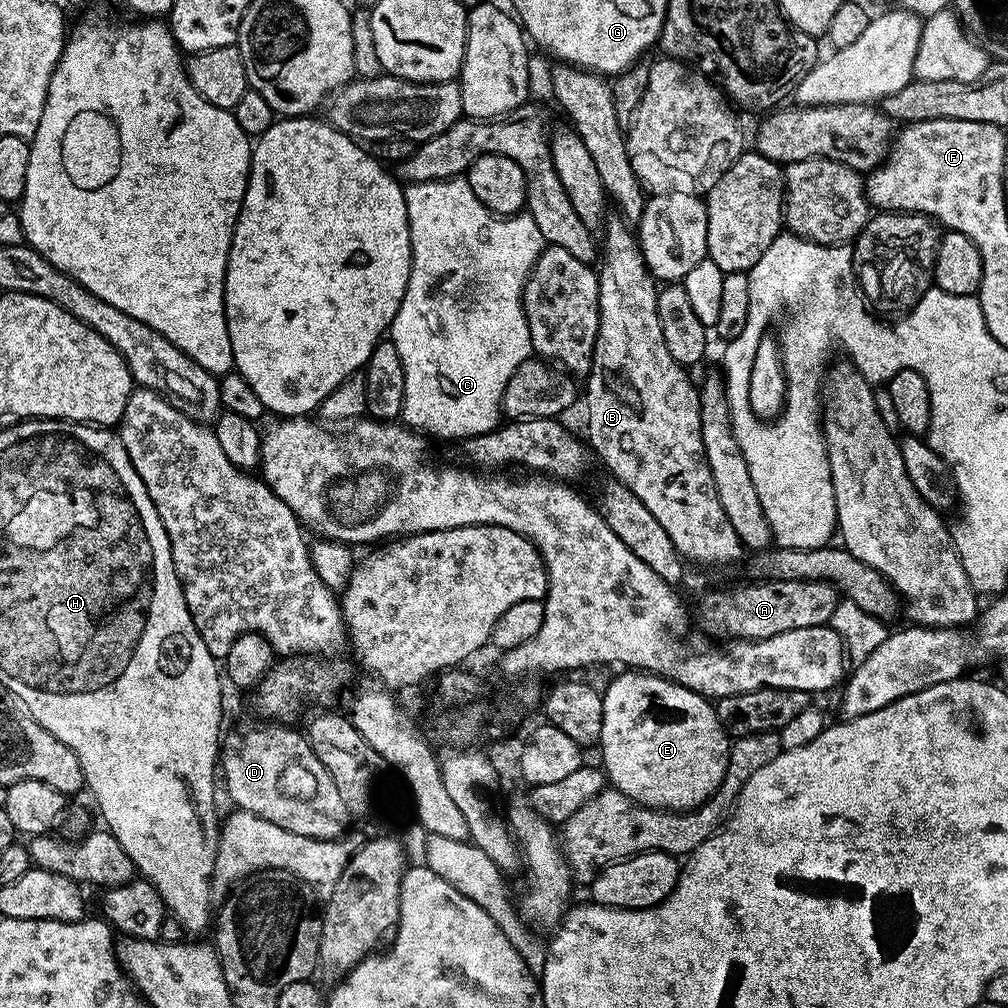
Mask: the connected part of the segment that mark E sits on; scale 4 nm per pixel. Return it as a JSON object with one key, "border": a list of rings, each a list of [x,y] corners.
{"border":[[[624,670],[621,673],[621,676],[614,677],[609,682],[608,689],[603,689],[602,692],[604,701],[602,702],[602,734],[600,735],[599,748],[604,759],[602,771],[607,783],[611,787],[617,788],[622,794],[629,796],[631,800],[637,800],[639,804],[644,804],[648,808],[663,808],[669,812],[690,812],[692,809],[704,805],[720,790],[721,784],[724,781],[724,775],[728,770],[728,753],[730,751],[729,733],[724,731],[713,701],[694,690],[683,688],[681,684],[676,684],[673,680],[666,680],[664,677],[650,672]]]}

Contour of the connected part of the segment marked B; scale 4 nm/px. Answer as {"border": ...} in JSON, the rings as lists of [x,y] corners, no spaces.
{"border":[[[612,214],[603,221],[602,235],[602,260],[604,265],[599,265],[600,289],[598,290],[598,306],[600,307],[600,321],[598,322],[598,338],[594,342],[594,354],[592,355],[592,368],[589,370],[586,383],[588,383],[588,436],[587,443],[591,451],[600,455],[600,460],[612,471],[611,475],[620,483],[626,485],[632,493],[658,518],[662,530],[670,534],[670,542],[681,554],[685,561],[693,560],[696,564],[736,564],[746,556],[746,549],[741,544],[734,526],[730,526],[730,518],[726,518],[726,510],[722,510],[722,502],[718,502],[718,490],[714,490],[714,478],[710,474],[710,466],[706,462],[706,454],[702,446],[702,430],[700,429],[700,393],[697,385],[687,376],[685,365],[674,362],[670,358],[670,350],[666,350],[666,338],[662,338],[662,322],[658,322],[658,291],[657,281],[654,279],[648,267],[644,264],[644,255],[640,253],[640,243],[627,220],[619,215]]]}

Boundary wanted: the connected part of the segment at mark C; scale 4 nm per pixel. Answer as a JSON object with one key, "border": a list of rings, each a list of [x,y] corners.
{"border":[[[464,178],[408,184],[404,188],[404,201],[408,211],[408,229],[412,243],[412,273],[408,279],[406,294],[398,306],[398,314],[394,314],[390,329],[392,345],[398,350],[398,358],[402,358],[402,370],[406,374],[403,423],[429,437],[441,436],[444,440],[457,440],[457,442],[470,436],[493,432],[502,420],[500,400],[504,397],[506,382],[510,382],[514,370],[533,355],[530,326],[524,317],[524,284],[528,280],[534,262],[540,256],[540,251],[546,247],[544,235],[542,230],[538,230],[538,222],[534,222],[530,214],[515,216],[493,214],[486,206],[482,206],[482,202],[478,202],[478,198],[474,198],[474,190],[470,190],[468,181]]]}

